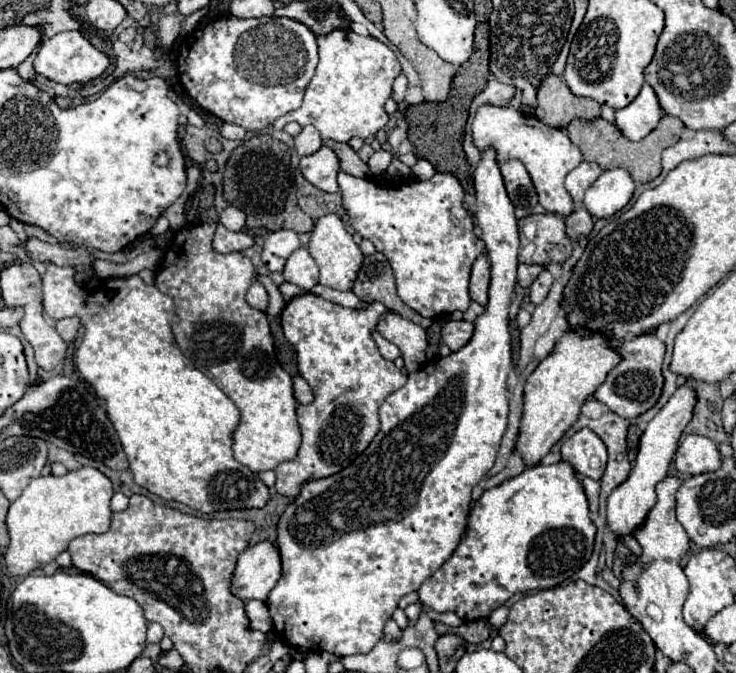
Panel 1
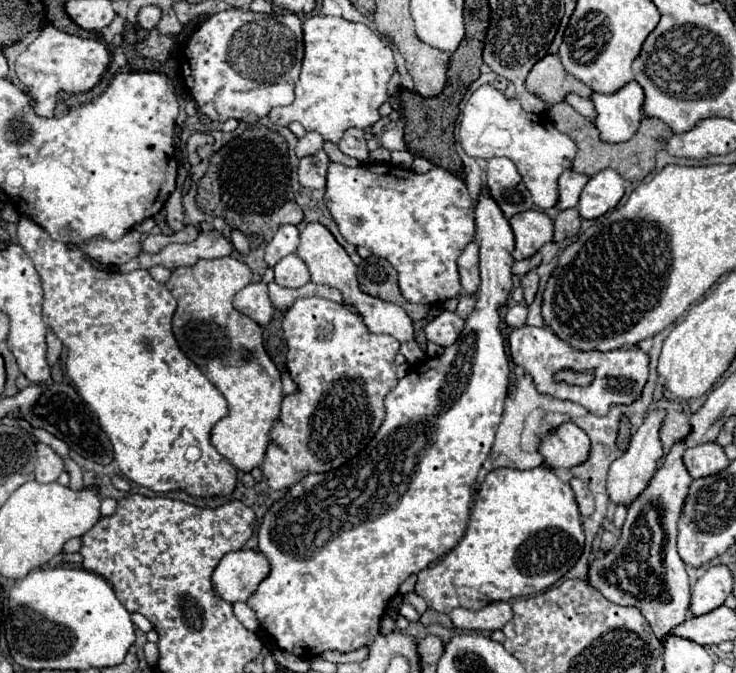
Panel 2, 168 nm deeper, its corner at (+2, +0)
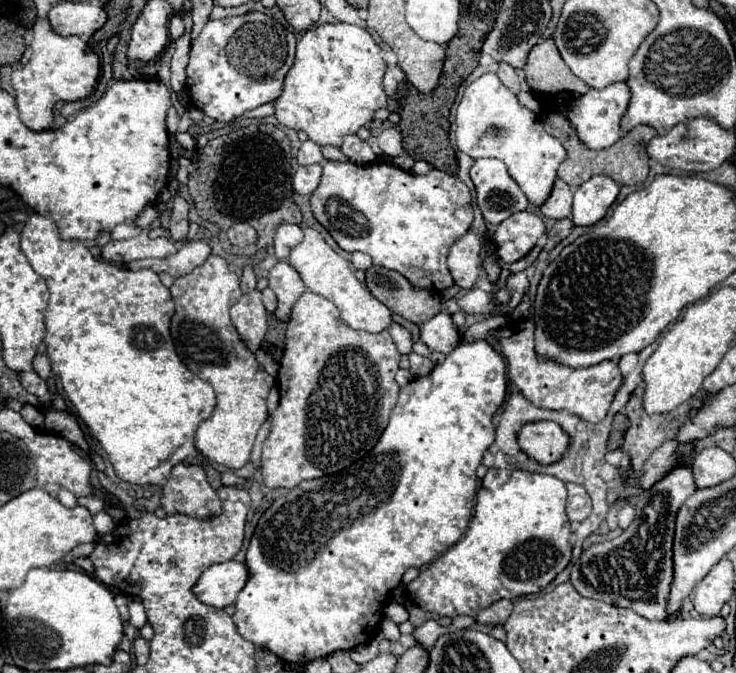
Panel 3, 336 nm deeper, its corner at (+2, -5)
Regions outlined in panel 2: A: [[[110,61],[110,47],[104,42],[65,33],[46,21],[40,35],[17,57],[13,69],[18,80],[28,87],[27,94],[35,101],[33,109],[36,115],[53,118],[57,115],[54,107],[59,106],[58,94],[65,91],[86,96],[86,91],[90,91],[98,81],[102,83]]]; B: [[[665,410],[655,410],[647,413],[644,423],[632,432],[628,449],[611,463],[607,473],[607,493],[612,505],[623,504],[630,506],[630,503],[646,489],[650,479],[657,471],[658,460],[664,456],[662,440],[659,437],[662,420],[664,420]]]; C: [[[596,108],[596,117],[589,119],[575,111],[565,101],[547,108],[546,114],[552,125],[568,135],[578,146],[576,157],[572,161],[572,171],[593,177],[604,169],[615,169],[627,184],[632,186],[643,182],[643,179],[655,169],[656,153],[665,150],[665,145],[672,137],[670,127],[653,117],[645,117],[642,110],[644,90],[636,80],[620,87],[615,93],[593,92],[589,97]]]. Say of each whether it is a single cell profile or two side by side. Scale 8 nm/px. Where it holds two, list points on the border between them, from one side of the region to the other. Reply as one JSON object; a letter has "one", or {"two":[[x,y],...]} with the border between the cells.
{"A":"one","B":"one","C":{"two":[[644,115],[630,138],[614,143],[605,142],[599,137],[591,119]]}}

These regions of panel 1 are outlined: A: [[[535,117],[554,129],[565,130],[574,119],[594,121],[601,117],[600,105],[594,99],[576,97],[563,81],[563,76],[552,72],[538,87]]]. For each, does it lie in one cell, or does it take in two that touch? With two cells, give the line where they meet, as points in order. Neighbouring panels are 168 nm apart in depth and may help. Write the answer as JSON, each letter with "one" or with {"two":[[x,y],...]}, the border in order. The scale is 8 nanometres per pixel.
{"A":"one"}

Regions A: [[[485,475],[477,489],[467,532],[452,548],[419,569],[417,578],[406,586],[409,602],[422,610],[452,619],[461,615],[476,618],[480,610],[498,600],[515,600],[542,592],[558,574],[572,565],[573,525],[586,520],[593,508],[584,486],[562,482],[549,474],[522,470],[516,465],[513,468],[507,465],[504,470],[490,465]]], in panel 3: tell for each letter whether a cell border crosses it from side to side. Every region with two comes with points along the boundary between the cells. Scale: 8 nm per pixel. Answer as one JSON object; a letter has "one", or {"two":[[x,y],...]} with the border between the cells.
{"A":{"two":[[567,483],[565,511],[567,518],[573,524]]}}

